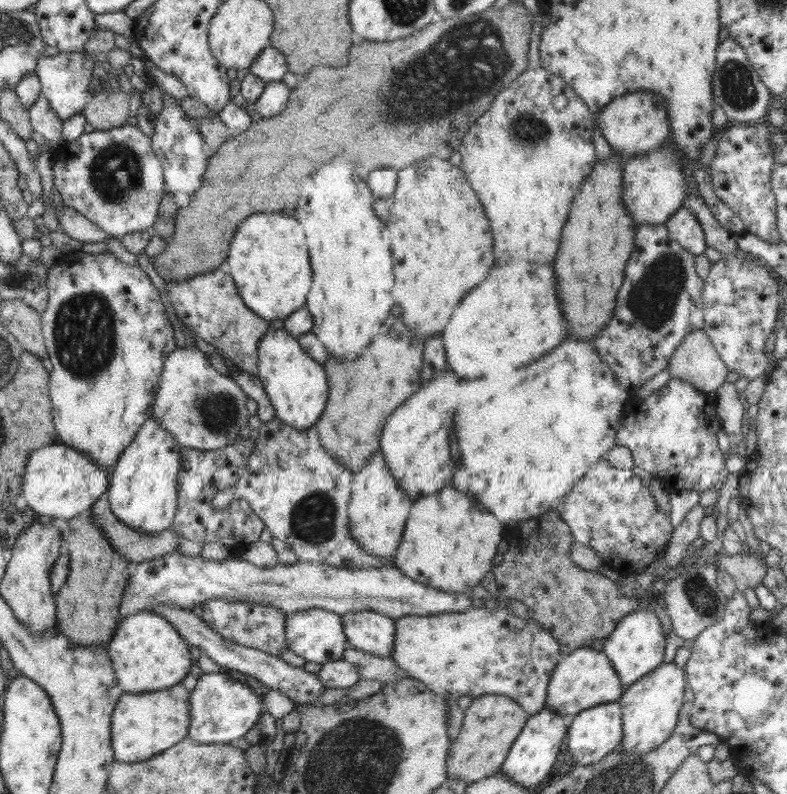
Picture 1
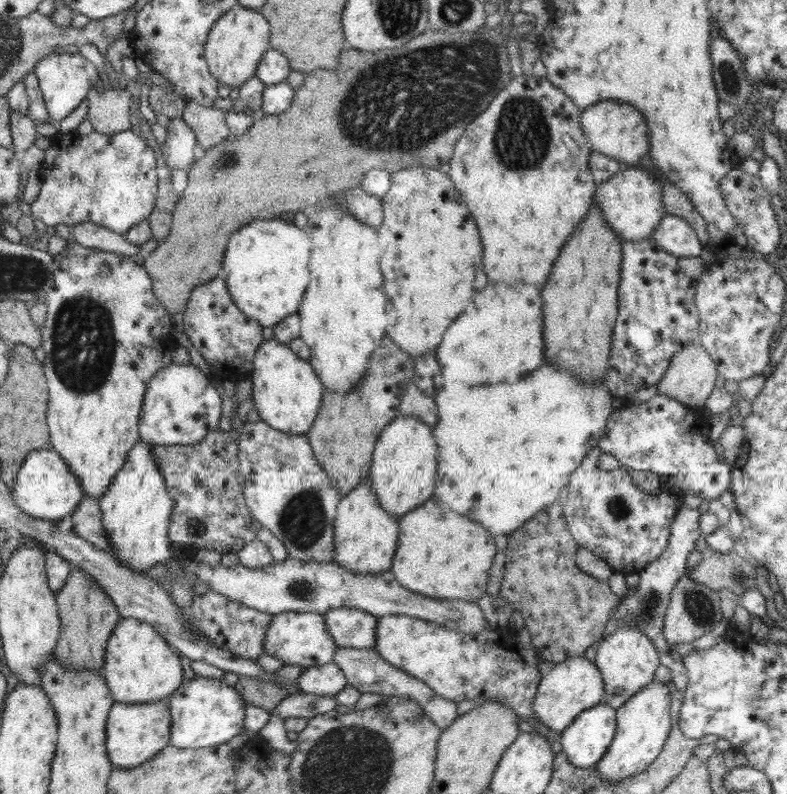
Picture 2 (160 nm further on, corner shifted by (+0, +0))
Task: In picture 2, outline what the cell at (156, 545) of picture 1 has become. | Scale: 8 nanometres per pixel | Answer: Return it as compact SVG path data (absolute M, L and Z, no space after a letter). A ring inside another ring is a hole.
M84 495L76 508L71 512L71 530L83 540L90 542L97 550L108 553L114 557L114 543L103 529L100 510L101 496L92 498Z

